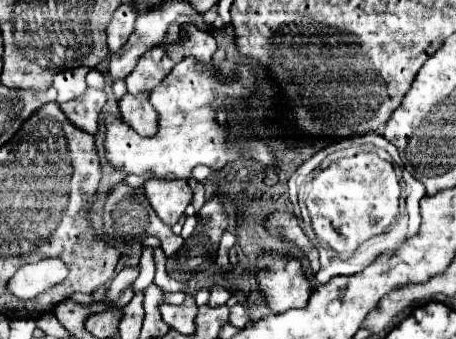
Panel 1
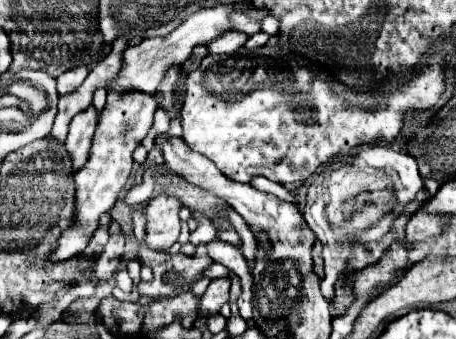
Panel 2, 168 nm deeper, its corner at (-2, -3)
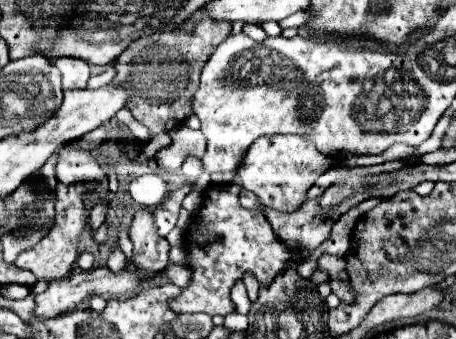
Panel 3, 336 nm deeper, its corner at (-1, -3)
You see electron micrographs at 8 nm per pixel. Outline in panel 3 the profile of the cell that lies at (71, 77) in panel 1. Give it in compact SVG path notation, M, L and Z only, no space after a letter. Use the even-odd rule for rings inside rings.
M59 58L55 60L55 66L59 68L63 76L63 90L69 88L85 88L89 80L89 64L79 58Z

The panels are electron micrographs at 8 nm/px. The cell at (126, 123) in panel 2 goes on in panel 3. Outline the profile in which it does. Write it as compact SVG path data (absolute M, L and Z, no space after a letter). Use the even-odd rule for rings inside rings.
M59 184L57 186L57 190L55 190L57 202L55 202L53 228L41 242L37 242L33 248L29 248L29 250L25 250L25 252L21 252L17 256L17 260L13 262L17 268L27 268L37 276L37 280L47 280L47 282L69 278L69 274L73 270L73 264L75 264L75 260L79 256L79 252L77 252L79 236L87 226L85 200L83 200L85 194L87 194L87 186L83 186L83 184L75 184L75 186Z

